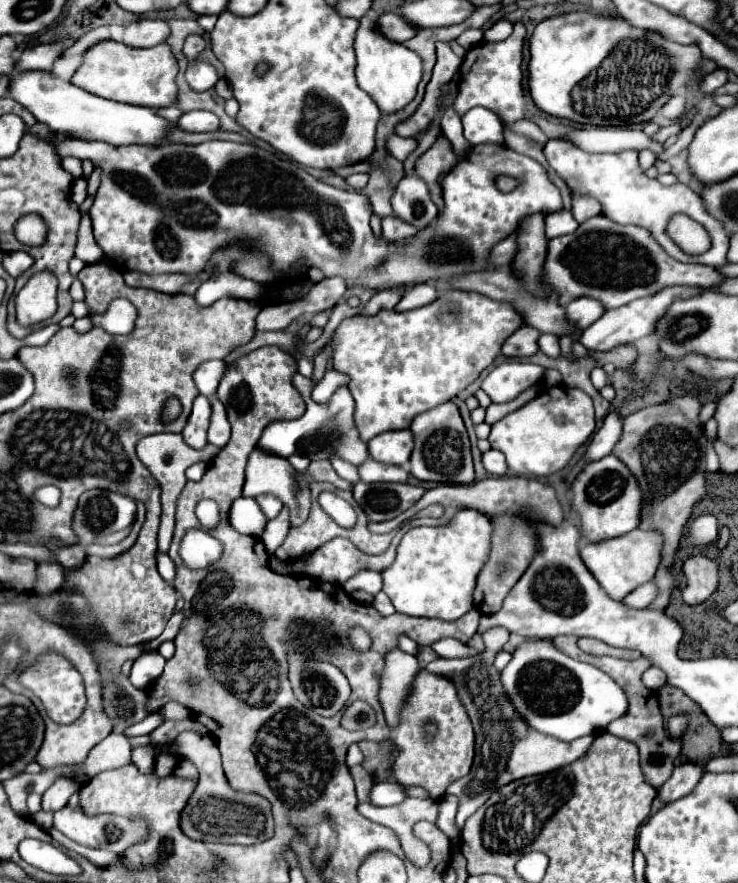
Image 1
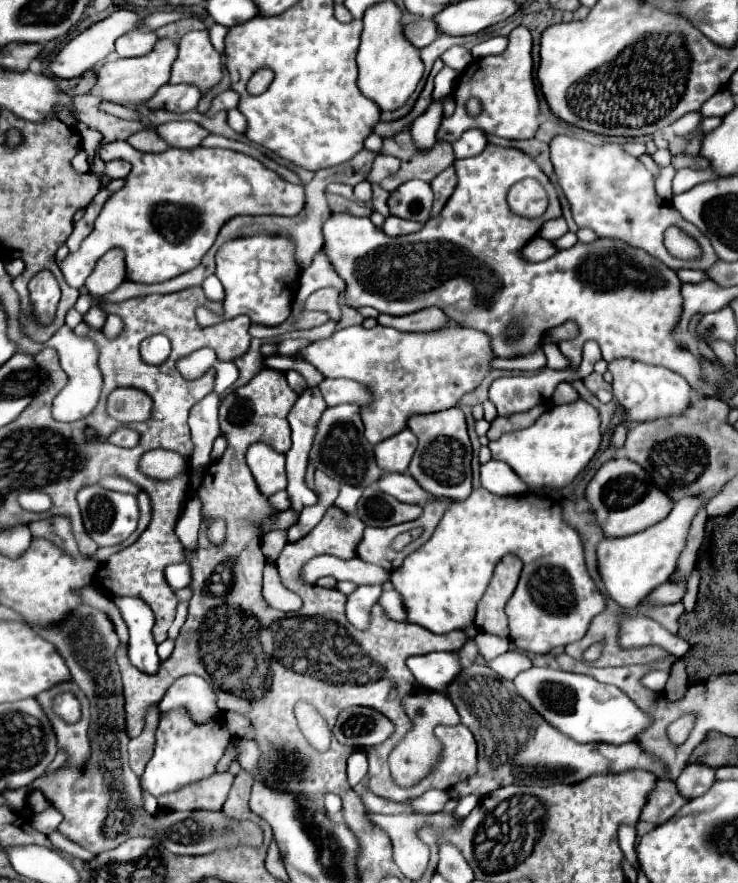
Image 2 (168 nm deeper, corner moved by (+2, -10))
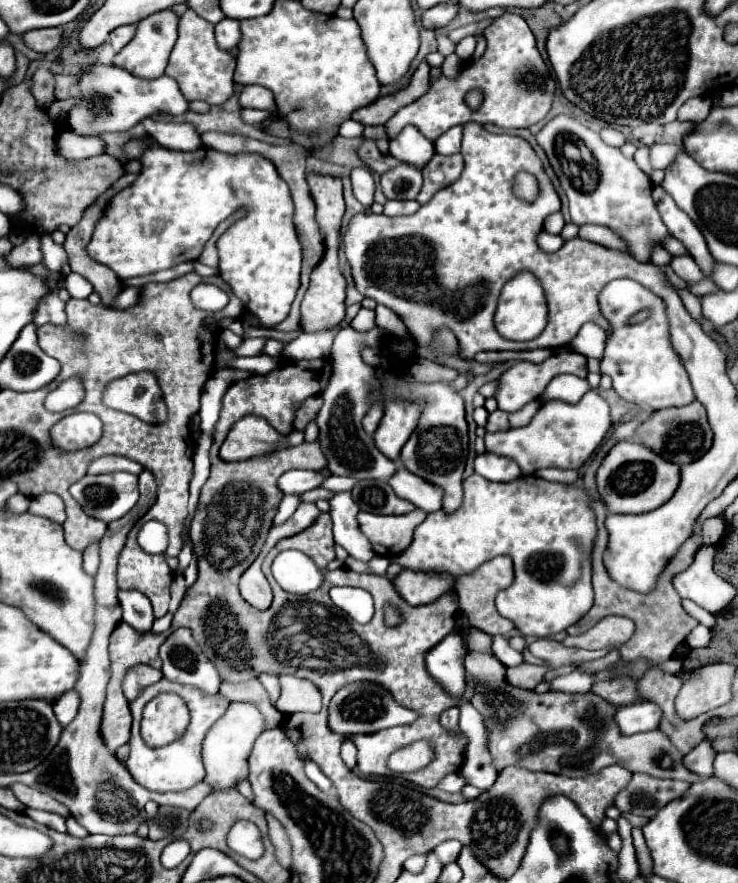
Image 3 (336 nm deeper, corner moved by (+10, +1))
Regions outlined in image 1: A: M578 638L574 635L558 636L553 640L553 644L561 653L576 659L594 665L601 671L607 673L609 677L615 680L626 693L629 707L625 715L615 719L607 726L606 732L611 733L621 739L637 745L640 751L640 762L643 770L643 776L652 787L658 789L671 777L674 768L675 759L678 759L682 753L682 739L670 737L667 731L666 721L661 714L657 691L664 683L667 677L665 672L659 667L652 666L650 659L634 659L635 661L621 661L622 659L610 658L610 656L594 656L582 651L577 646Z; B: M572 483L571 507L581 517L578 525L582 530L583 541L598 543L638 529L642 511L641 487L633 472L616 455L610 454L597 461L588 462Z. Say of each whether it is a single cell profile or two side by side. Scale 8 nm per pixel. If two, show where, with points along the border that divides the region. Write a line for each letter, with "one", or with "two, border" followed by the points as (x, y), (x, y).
A: two, border (652, 666), (649, 666), (642, 673), (641, 679), (656, 693)
B: one

